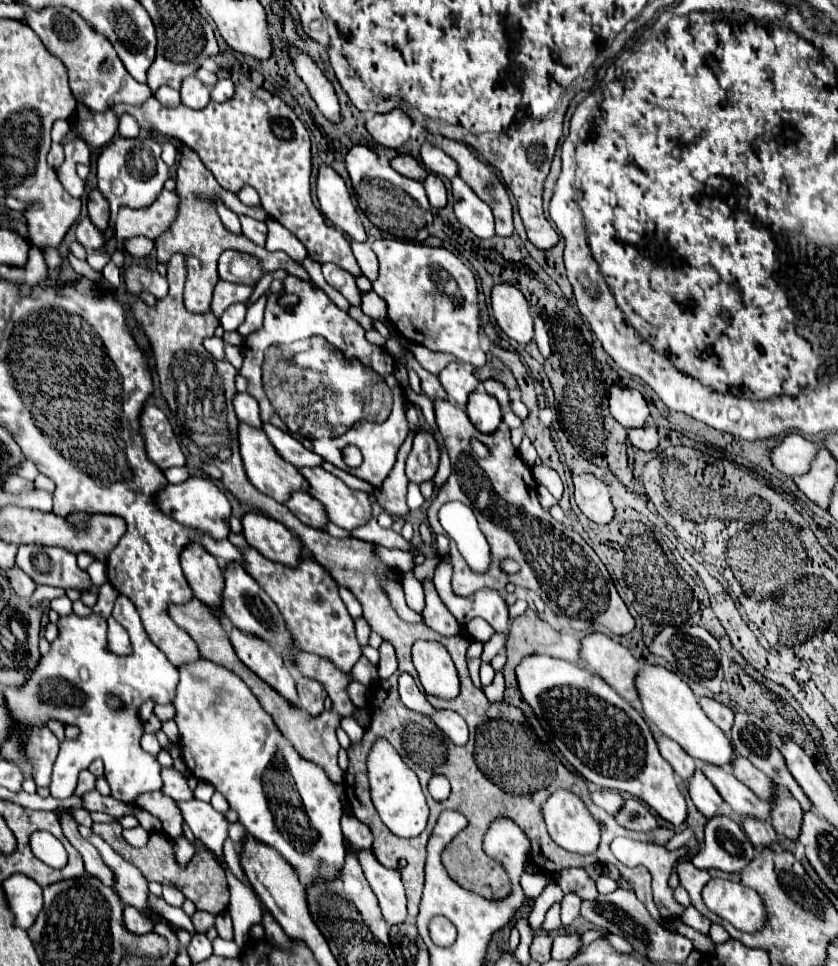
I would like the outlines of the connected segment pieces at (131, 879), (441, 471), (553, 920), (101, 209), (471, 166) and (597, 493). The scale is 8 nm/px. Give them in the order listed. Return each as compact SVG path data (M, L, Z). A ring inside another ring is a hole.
M80 825L78 831L86 841L90 841L100 851L100 857L104 857L104 863L108 863L112 867L112 873L116 873L116 887L114 889L116 889L118 897L124 901L124 905L134 905L134 907L140 907L140 910L148 910L148 881L139 869L130 865L128 861L120 859L120 855L116 855L88 827Z
M442 443L442 453L440 457L440 462L438 466L438 473L434 475L434 485L442 485L446 479L448 479L448 475L452 473L452 466L450 462L450 457L448 457L448 449L444 447L444 443Z
M554 903L550 909L548 909L548 913L546 913L546 919L544 919L544 923L542 923L542 929L546 929L546 931L556 931L556 929L560 929L562 927L562 923L560 923L560 903Z
M100 191L90 193L88 215L90 215L92 223L96 223L96 227L100 227L100 233L106 233L108 223L110 223L110 207L108 207L108 201L102 197Z
M444 139L442 149L460 165L460 177L476 191L476 195L492 207L496 219L496 235L508 237L514 233L512 223L512 205L508 199L508 191L496 173L482 163L464 143Z
M584 473L574 477L574 499L580 511L594 523L606 525L614 519L614 505L608 487L594 475ZM590 481L590 483L584 483Z

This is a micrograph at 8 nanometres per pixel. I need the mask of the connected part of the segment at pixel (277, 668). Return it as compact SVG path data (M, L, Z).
M234 627L230 631L230 641L236 655L248 669L252 669L260 679L272 685L288 701L296 703L298 697L294 677L284 659L280 659L280 653L276 653L270 643L264 643L264 639L256 639L256 635L244 635L244 631L236 631Z

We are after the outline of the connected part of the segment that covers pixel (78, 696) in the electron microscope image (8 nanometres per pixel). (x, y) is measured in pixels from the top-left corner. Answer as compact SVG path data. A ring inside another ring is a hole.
M118 595L112 616L130 635L130 655L114 655L108 651L106 621L102 617L94 613L88 617L78 617L72 613L68 617L60 617L60 635L52 643L50 653L42 655L40 665L26 685L22 689L2 687L8 707L12 707L12 715L16 715L20 723L44 725L52 717L80 727L80 735L74 741L60 743L49 786L51 796L56 799L66 799L74 793L78 773L94 759L102 759L104 775L114 799L132 803L136 795L144 791L156 791L164 785L160 779L162 767L158 759L140 747L140 737L144 735L140 705L150 697L156 704L170 703L178 685L178 669L172 667L166 655L148 639L136 607L128 597ZM116 663L120 663L118 669ZM108 695L116 695L122 701L122 707L108 707Z

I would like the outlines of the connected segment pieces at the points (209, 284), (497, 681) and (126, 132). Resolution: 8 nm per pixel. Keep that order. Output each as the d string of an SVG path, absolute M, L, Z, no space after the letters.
M184 145L182 153L180 153L180 161L178 161L178 185L176 185L176 191L180 195L180 213L176 217L176 221L172 223L172 227L162 233L158 239L156 239L156 251L158 251L158 261L160 263L168 263L170 257L174 253L182 253L184 255L184 261L186 261L186 285L184 285L184 307L190 311L190 313L198 313L198 315L204 315L210 311L210 301L212 301L212 289L216 285L216 281L219 280L217 271L217 261L222 251L226 249L234 249L242 253L250 255L256 255L264 261L264 271L276 271L276 269L286 269L290 275L296 275L300 279L308 279L308 271L296 263L294 259L290 259L284 251L268 251L268 249L262 249L258 245L254 245L248 237L244 237L242 233L232 233L224 227L224 223L220 221L220 215L216 211L216 199L220 197L224 201L224 205L234 211L236 215L248 215L248 217L254 217L254 219L266 219L266 213L262 209L250 209L246 207L236 193L232 191L224 191L214 175L210 171L200 171L198 175L190 177L184 185L182 185L182 167L204 167L204 163L200 163L200 157L192 153L190 147Z
M496 673L494 681L488 687L482 687L482 691L484 691L484 695L488 697L490 703L502 701L502 697L504 697L504 677L502 677L502 673Z
M126 113L126 115L122 115L122 119L120 119L118 133L120 133L120 137L126 137L126 139L138 137L138 135L140 135L140 125L136 123L136 119L132 119L132 115Z

